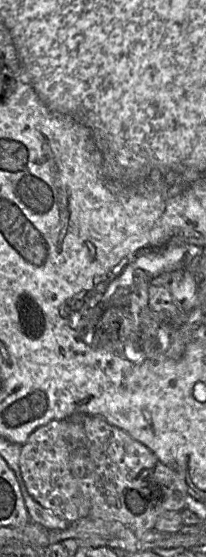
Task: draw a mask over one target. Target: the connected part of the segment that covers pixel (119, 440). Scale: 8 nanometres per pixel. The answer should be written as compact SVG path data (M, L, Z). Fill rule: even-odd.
M70 416L64 419L51 420L47 424L38 427L30 434L27 441L21 446L19 466L22 479L30 496L32 496L33 499L45 509L69 523L73 523L81 518L79 515L79 503L81 503L82 500L87 500L90 504L88 516L105 521L118 521L136 532L149 531L154 529L155 523L163 513L167 511L183 510L186 507L186 497L189 494L182 477L180 477L175 470L162 463L159 458L144 444L135 440L127 432L112 425L101 416Z

